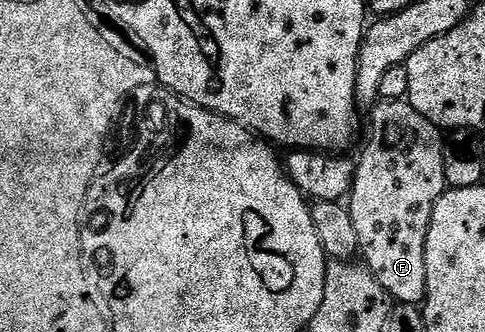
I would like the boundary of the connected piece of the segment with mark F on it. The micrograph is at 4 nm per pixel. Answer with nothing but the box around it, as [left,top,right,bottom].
[349,99,448,305]

